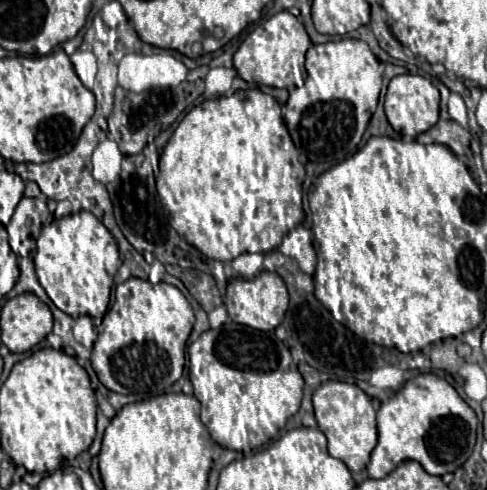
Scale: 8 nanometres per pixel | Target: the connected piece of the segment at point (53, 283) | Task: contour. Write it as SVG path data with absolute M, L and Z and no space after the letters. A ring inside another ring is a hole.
M82 210L44 226L36 247L35 272L50 300L72 318L102 318L108 310L112 278L120 266L118 246L108 228L92 212Z

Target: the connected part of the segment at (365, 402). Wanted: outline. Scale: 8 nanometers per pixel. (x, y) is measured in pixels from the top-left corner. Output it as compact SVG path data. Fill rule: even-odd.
M324 382L314 392L312 404L314 404L314 416L318 422L318 428L328 438L330 456L342 460L350 472L364 470L370 460L370 454L378 442L376 412L372 408L370 398L366 396L366 392L360 390L356 384Z

